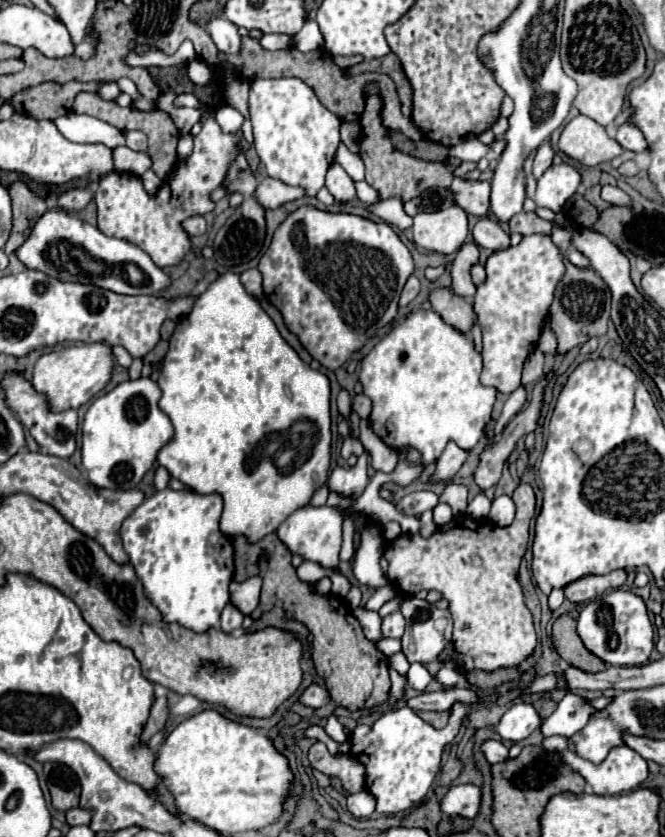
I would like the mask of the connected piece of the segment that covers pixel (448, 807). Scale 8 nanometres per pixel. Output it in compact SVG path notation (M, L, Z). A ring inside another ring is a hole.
M451 785L445 797L441 799L441 813L447 817L465 817L473 819L479 811L481 789L477 785Z

